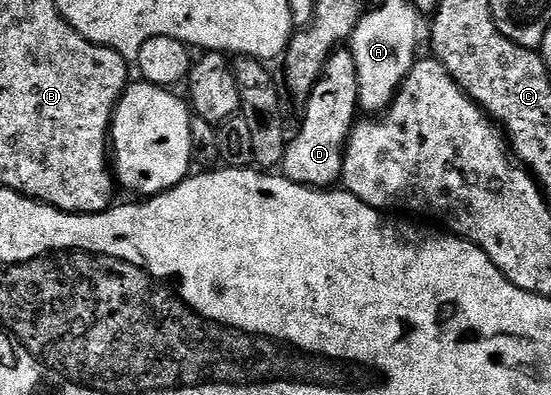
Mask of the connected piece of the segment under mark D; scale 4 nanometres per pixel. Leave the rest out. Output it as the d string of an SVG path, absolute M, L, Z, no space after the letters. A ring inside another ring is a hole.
M352 48L337 49L331 59L327 59L321 80L315 83L311 95L303 103L303 109L305 118L301 121L301 130L294 137L292 134L279 169L289 181L311 189L329 189L341 180L345 144L349 142L359 117L359 67L355 67Z

